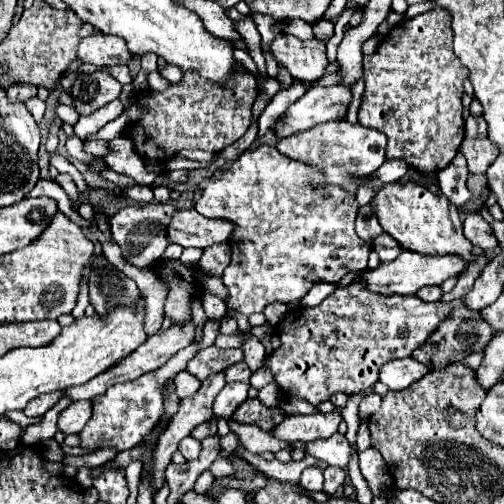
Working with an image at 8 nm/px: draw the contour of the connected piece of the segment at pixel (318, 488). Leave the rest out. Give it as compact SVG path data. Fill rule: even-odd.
M306 468L300 476L300 484L302 488L306 488L308 492L322 492L324 490L324 476L322 476L322 470L320 468Z

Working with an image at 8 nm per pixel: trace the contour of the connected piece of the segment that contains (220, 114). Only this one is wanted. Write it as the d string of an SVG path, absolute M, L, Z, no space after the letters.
M186 72L180 84L172 84L166 92L154 92L154 90L144 90L136 100L148 108L148 112L136 122L136 126L130 128L130 138L134 142L136 152L142 156L142 160L152 160L152 162L162 162L172 158L184 148L192 150L204 150L204 152L220 152L226 146L234 144L250 126L250 108L256 100L256 80L250 72L242 72L230 88L222 88L210 80L202 80L196 72Z

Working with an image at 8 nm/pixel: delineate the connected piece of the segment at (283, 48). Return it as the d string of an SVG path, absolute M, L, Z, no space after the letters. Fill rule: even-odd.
M278 34L272 42L272 52L278 64L284 64L294 80L318 80L326 74L328 56L326 56L326 42L312 38L312 40L298 40L290 34Z

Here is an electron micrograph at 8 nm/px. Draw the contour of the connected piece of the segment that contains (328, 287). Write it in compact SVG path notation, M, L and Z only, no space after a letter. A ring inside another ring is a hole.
M318 282L318 284L302 298L302 306L316 306L316 304L320 304L320 302L322 302L326 296L330 296L336 288L338 288L338 284Z

